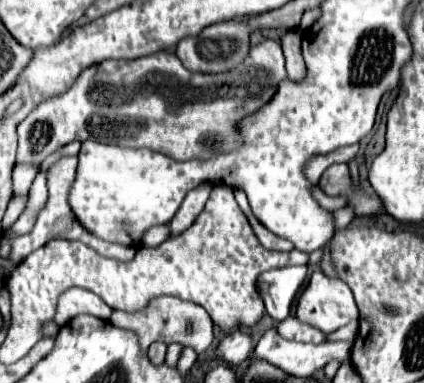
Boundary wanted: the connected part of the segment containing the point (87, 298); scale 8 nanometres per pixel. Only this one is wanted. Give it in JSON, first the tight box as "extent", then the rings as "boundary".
{"extent":[55,288,113,326],"boundary":[[[71,288],[59,296],[55,322],[63,326],[65,322],[69,322],[71,316],[77,316],[77,314],[91,314],[101,320],[109,320],[111,312],[113,310],[97,294],[85,294],[83,288]]]}

